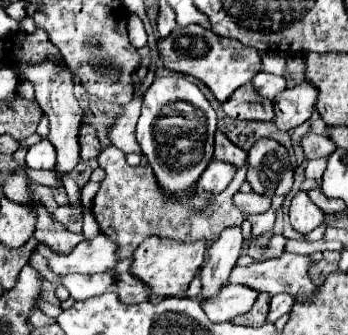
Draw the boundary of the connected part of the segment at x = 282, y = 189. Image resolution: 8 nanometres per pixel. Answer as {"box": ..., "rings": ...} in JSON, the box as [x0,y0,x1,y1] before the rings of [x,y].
{"box":[248,140,294,194],"rings":[[[258,140],[248,152],[248,174],[256,194],[290,194],[294,184],[294,166],[290,164],[288,152],[274,140]]]}

